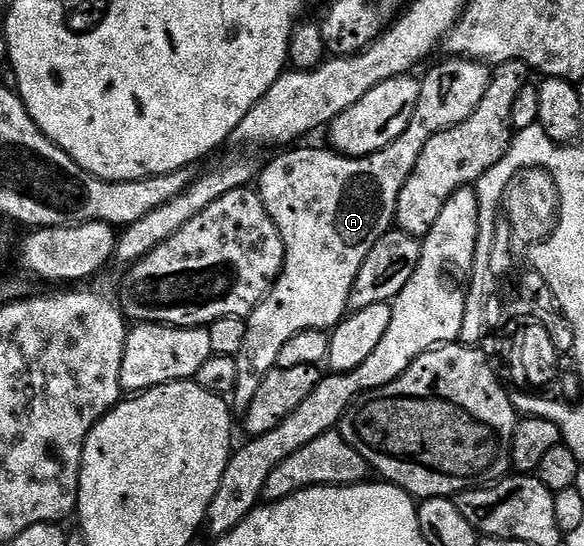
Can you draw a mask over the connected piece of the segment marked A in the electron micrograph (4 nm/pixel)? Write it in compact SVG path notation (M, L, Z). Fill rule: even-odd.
M446 57L443 60L426 76L421 76L420 101L416 101L416 113L412 113L408 129L404 129L404 133L400 133L400 137L396 137L396 141L392 141L392 145L383 151L359 159L348 159L333 149L321 151L318 147L295 146L275 154L278 156L267 167L265 164L261 168L256 179L256 190L264 201L264 209L268 209L268 217L272 217L280 233L280 241L284 241L286 256L277 281L271 285L269 293L259 301L253 313L245 318L244 345L240 345L240 353L236 357L236 385L232 392L235 408L246 408L252 397L256 397L260 380L277 367L284 341L308 329L329 332L346 318L348 297L352 293L356 273L360 273L360 265L364 265L364 257L368 257L372 245L376 245L376 241L380 241L380 237L384 237L395 226L396 201L400 201L400 189L404 189L404 181L408 181L412 169L416 169L420 149L424 149L424 145L428 145L428 141L444 128L468 121L468 117L476 113L476 105L484 101L484 93L488 93L490 84L491 68L484 63L475 63L472 59Z

